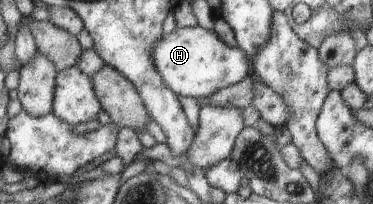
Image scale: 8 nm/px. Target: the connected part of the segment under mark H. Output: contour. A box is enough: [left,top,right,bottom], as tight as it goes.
[153,25,253,100]

